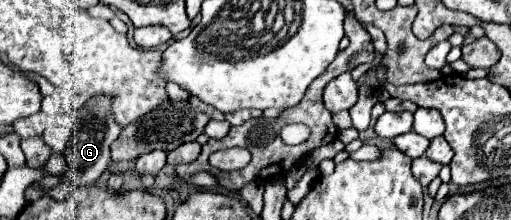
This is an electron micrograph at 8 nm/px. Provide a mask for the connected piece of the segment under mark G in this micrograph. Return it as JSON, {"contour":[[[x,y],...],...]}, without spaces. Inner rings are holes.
{"contour":[[[92,96],[82,108],[84,110],[80,112],[80,118],[76,122],[74,136],[64,150],[68,170],[60,174],[60,184],[46,190],[46,194],[44,194],[44,196],[58,200],[58,202],[66,200],[80,186],[92,186],[104,174],[104,170],[110,164],[110,144],[120,136],[120,130],[122,130],[120,124],[114,120],[110,96]]]}

